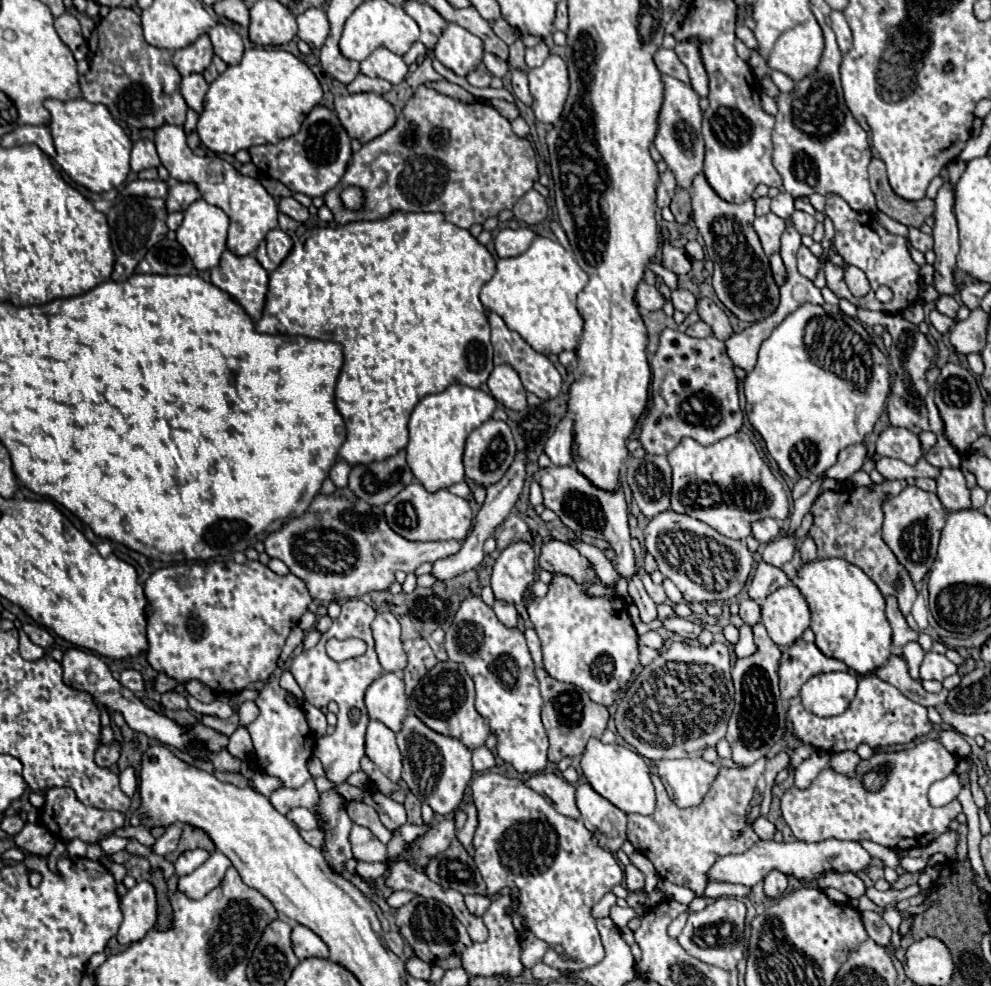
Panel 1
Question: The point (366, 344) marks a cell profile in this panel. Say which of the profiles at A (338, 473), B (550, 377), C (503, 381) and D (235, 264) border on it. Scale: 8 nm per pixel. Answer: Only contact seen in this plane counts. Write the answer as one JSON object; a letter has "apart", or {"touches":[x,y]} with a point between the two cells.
{"A":{"touches":[345,462]},"B":{"touches":[490,337]},"C":{"touches":[489,376]},"D":{"touches":[265,298]}}

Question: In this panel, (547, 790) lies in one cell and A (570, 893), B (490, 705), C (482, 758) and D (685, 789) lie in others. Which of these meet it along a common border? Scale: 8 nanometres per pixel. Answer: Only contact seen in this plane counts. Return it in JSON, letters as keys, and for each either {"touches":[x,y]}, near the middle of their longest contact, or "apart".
{"A":{"touches":[550,802]},"B":{"touches":[537,772]},"C":"apart","D":"apart"}

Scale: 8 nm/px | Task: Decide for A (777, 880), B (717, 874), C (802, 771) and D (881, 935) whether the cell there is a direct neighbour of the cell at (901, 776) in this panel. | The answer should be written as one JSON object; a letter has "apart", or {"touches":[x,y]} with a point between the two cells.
{"A":"apart","B":{"touches":[825,839]},"C":{"touches":[812,781]},"D":"apart"}

